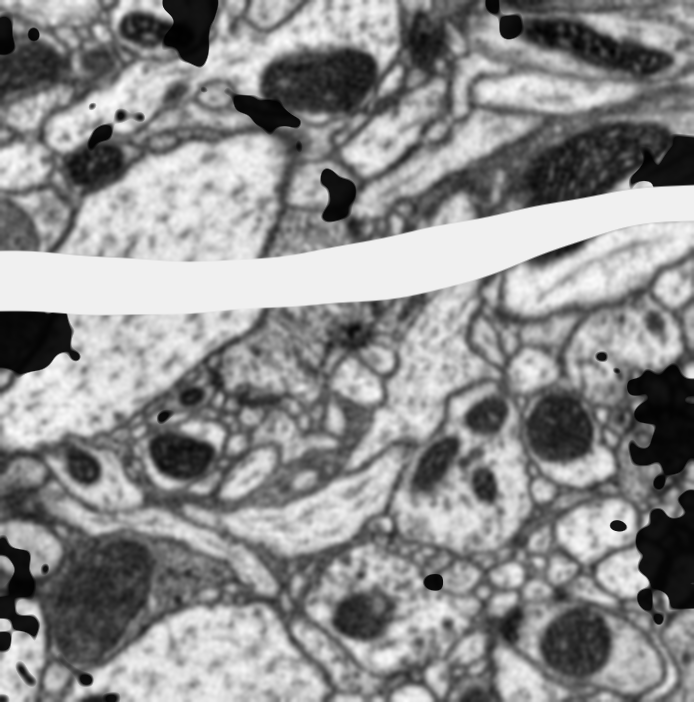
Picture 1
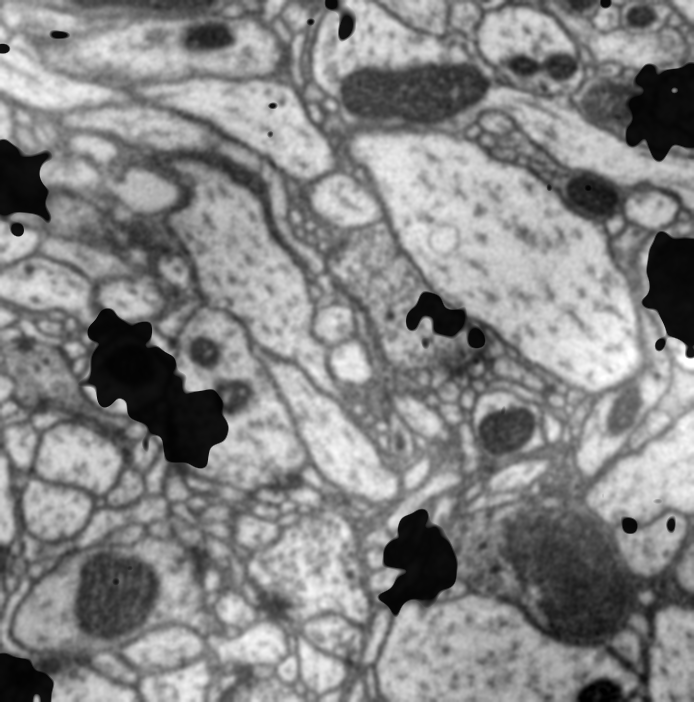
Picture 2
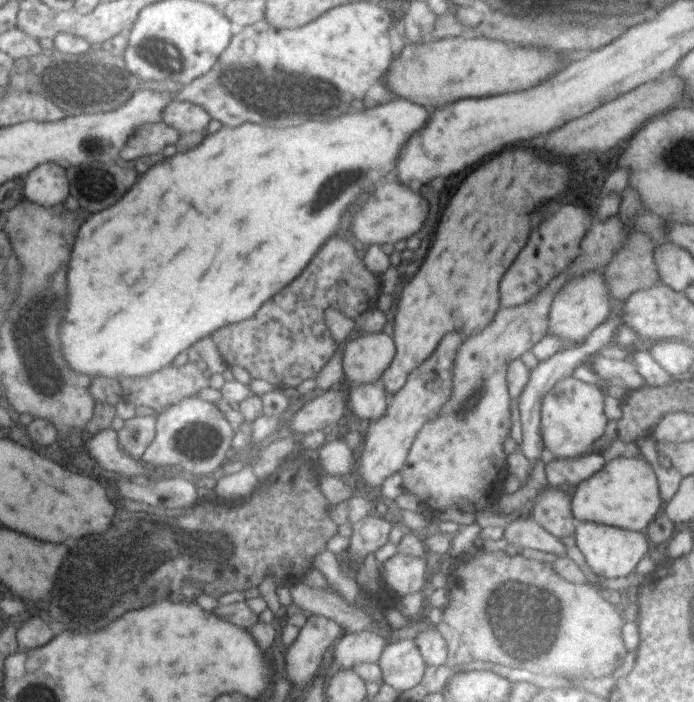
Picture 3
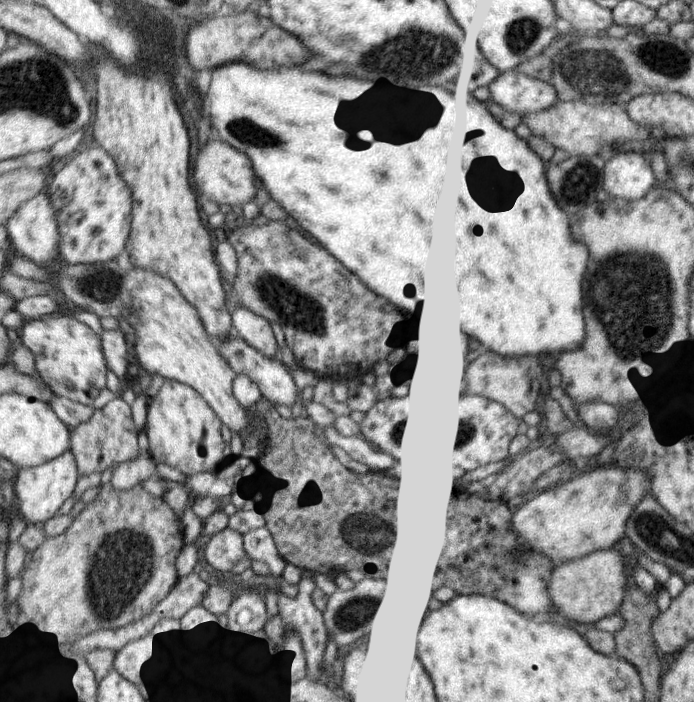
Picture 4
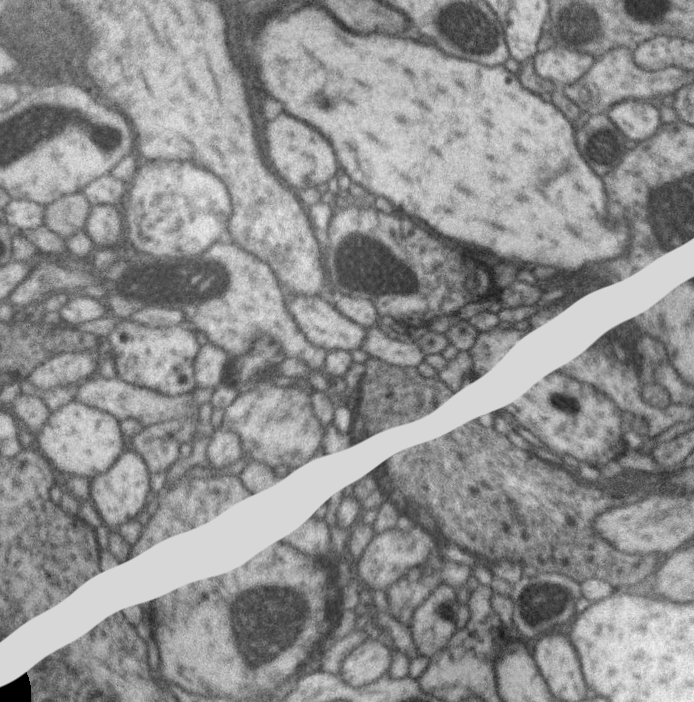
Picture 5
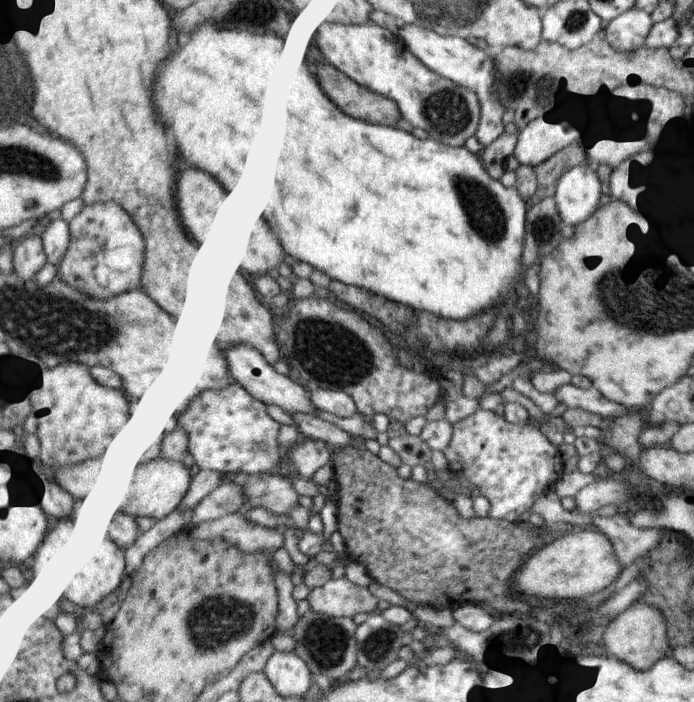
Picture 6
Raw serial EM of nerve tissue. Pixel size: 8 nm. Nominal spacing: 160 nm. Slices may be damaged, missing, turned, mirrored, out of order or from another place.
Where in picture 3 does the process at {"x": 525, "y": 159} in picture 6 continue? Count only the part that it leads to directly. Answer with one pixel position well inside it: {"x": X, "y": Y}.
{"x": 186, "y": 118}

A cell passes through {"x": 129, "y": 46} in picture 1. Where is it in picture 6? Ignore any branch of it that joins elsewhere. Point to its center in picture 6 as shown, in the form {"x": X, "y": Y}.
{"x": 454, "y": 58}

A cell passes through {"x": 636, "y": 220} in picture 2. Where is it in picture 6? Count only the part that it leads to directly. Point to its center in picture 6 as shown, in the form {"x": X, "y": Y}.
{"x": 577, "y": 194}

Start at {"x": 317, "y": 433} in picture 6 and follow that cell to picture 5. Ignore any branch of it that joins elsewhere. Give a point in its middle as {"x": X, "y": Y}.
{"x": 403, "y": 354}

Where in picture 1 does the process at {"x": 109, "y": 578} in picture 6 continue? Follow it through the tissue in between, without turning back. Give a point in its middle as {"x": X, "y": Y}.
{"x": 629, "y": 574}

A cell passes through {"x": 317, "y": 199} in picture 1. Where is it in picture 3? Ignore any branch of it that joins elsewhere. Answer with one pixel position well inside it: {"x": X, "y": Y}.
{"x": 393, "y": 213}

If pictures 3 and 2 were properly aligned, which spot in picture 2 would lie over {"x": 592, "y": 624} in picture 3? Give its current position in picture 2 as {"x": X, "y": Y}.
{"x": 62, "y": 596}

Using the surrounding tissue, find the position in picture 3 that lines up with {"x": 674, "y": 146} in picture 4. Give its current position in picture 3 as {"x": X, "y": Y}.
{"x": 14, "y": 144}

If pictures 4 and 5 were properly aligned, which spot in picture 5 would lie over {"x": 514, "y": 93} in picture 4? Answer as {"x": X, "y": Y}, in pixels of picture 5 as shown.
{"x": 535, "y": 60}

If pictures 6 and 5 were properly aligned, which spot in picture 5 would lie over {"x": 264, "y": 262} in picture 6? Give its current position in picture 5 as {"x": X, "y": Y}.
{"x": 304, "y": 181}

